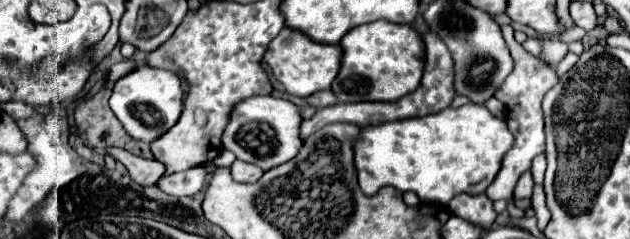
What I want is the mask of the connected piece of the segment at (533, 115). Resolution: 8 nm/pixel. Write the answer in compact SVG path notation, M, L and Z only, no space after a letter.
M503 24L501 32L503 32L503 38L505 38L507 48L511 52L511 58L513 58L513 72L497 88L495 98L501 100L505 104L505 108L507 108L507 124L509 124L509 130L513 132L513 136L515 136L515 146L505 154L505 160L503 160L501 172L497 174L497 180L493 180L493 184L485 192L491 202L495 202L495 200L511 200L519 176L525 170L531 168L531 160L537 154L545 152L545 132L543 132L541 100L557 84L555 70L551 70L549 66L543 66L541 60L537 60L537 56L531 56L529 52L525 52L521 48L521 44L515 42L513 28L509 24Z

